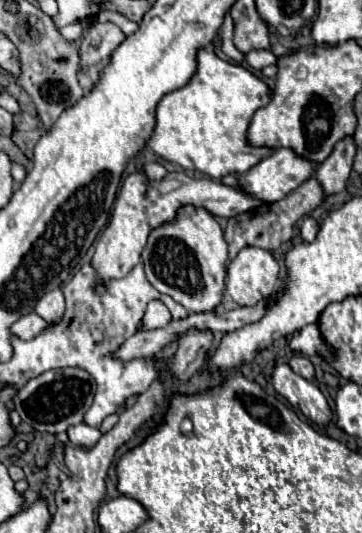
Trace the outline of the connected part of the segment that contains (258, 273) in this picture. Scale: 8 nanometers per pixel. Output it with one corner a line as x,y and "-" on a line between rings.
245,246
227,266
227,294
239,306
255,306
277,290
279,264
269,250

